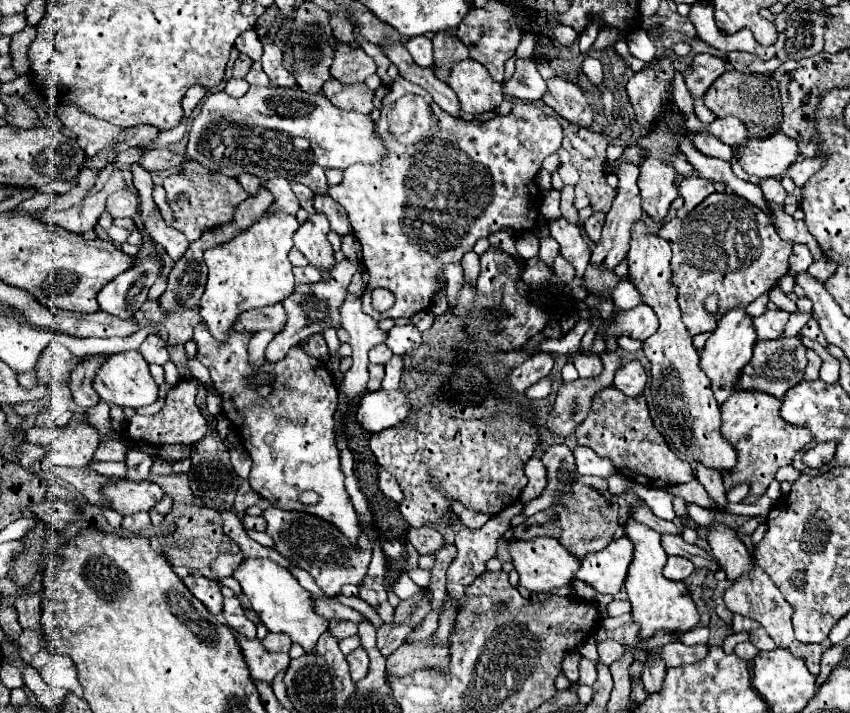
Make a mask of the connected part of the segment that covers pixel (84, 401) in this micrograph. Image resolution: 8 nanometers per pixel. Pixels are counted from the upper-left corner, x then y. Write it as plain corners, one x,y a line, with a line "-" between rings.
93,356
85,362
81,362
73,374
71,374
71,382
69,382
69,388
71,388
71,394
73,394
73,400
77,406
81,408
91,408
95,404
99,404
99,396
97,392
93,390
93,376
97,374
99,366
105,362
103,356

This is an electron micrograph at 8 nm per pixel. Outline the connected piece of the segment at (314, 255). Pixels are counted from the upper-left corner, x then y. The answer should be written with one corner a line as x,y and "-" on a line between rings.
313,214
307,218
305,224
299,226
295,232
295,248
309,260
311,266
319,268
323,274
323,280
329,280
329,272
335,266
333,248
327,240
329,234
329,222
323,214

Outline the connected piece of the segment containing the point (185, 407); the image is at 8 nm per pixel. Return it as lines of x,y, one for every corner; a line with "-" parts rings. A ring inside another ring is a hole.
181,380
175,388
169,390
165,398
165,406
155,416
139,416
127,420
127,436
137,444
151,444
151,446
163,446
163,444
195,444
207,434
207,420
203,418
201,410
195,404
199,380

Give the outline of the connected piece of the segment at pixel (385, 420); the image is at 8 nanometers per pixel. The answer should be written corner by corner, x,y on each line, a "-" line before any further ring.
401,390
365,392
359,402
357,422
367,432
381,432
403,422
411,412
411,398

